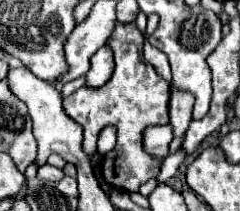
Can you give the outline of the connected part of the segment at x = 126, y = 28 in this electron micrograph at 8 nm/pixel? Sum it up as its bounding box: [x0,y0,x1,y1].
[64,24,170,192]

